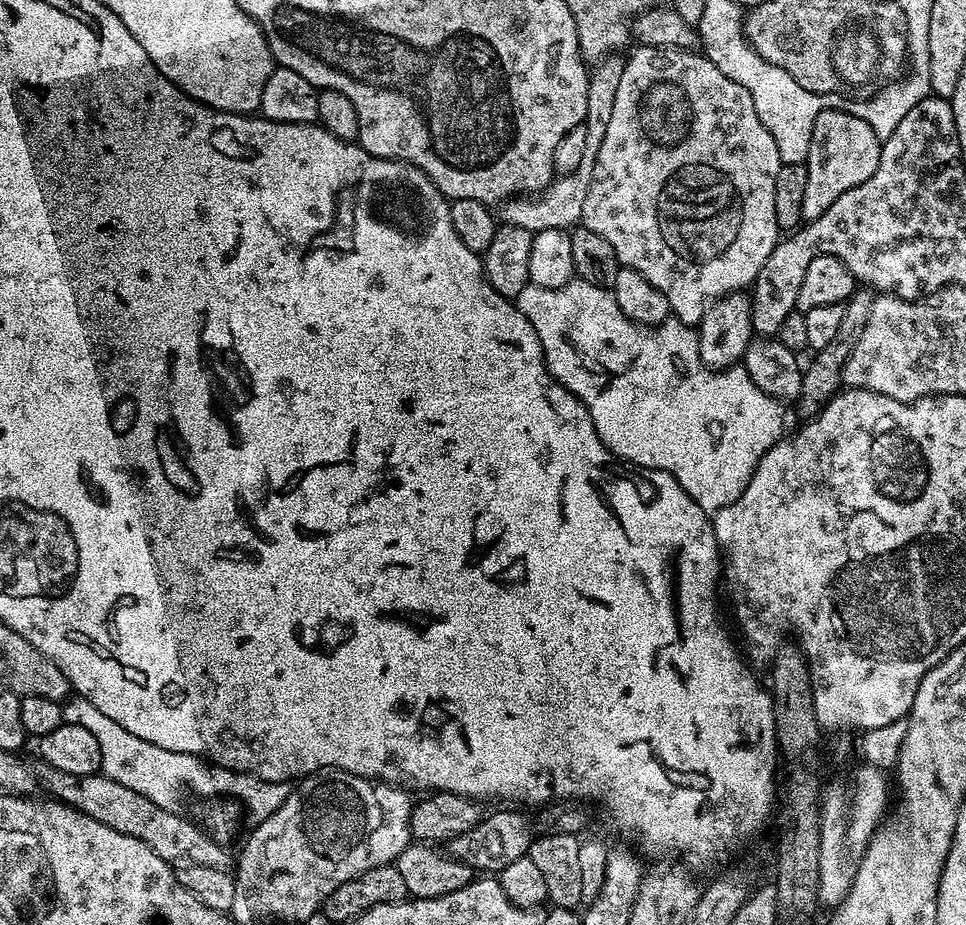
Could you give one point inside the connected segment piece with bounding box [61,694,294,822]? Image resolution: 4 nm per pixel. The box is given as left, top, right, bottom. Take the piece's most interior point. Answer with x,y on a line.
163,776

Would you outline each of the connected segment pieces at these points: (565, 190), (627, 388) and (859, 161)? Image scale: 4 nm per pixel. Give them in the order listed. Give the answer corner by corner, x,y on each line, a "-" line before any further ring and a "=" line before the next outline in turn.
613,54
595,67
588,78
588,113
582,127
586,130
586,150
582,150
582,162
578,162
578,170
557,175
543,192
535,193
534,199
525,194
509,198
499,205
498,216
503,223
512,224
530,233
542,230
571,230
580,224
582,205
586,202
586,194
590,190
590,177
594,174
594,162
598,158
598,149
602,146
602,138
606,138
606,125
610,122
610,113
614,111
614,98
618,95
618,82
622,82
625,57
=
574,278
561,288
543,288
530,282
520,291
520,295
515,297
514,303
522,314
526,314
526,318
534,326
542,346
542,354
545,356
544,364
552,379
557,380
563,388
573,392
583,402
594,422
594,430
598,434
598,438
610,449
613,456
621,462
637,464
640,468
666,470
676,478
678,486
682,486
682,490
686,490
686,494
690,494
690,498
694,498
694,502
698,502
698,506
702,506
704,512
715,514
721,508
730,506
730,502
738,499
742,490
746,490
746,486
750,482
758,462
766,454
766,450
773,448
785,435
785,405
760,390
750,378
748,371
742,366
713,370
700,363
700,337
695,327
684,324
675,318
669,318
664,323
657,324
656,327
645,327
638,324
619,308
612,290
605,287
603,283
583,278
=
839,106
827,108
814,122
814,130
810,134
810,150
808,151
808,177
806,178
806,195
802,197
802,217
811,221
825,213
828,207
846,190
854,190
854,186
862,186
874,170
878,170
881,141
874,134
874,130
864,121
863,115
852,112
843,112

